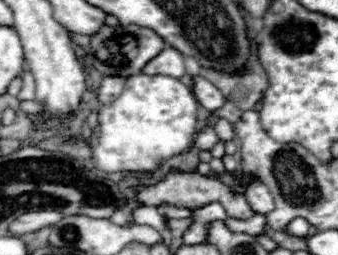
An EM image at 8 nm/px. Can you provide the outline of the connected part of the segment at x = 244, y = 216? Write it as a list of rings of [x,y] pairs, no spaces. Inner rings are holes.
[[[171,170],[167,176],[163,176],[157,184],[153,186],[137,186],[133,190],[133,200],[137,204],[143,206],[161,206],[161,204],[173,204],[177,208],[189,208],[195,210],[199,206],[203,206],[205,202],[217,200],[221,202],[221,206],[225,208],[229,218],[237,218],[237,220],[249,220],[253,216],[253,210],[249,206],[249,202],[245,200],[245,194],[235,190],[233,186],[225,184],[221,178],[217,176],[203,176],[199,172],[183,172],[183,170]]]

